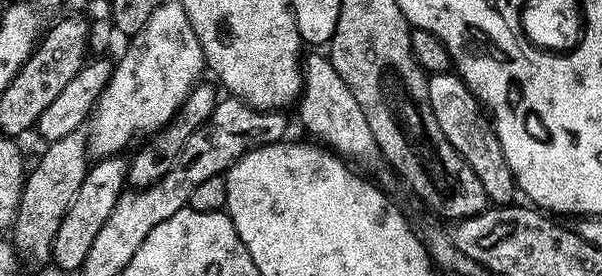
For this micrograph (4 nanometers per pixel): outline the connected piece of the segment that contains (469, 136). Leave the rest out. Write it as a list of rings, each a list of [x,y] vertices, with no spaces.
[[[455,73],[429,75],[428,81],[427,101],[431,101],[431,113],[435,113],[435,122],[439,124],[443,137],[447,137],[455,153],[471,165],[475,177],[479,177],[479,182],[483,184],[483,193],[487,193],[490,204],[512,204],[513,195],[518,194],[517,182],[511,173],[511,165],[507,165],[507,157],[503,157],[503,145],[499,145],[499,137],[484,106]]]

